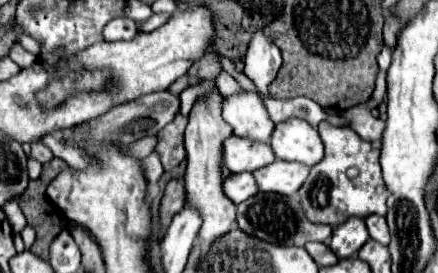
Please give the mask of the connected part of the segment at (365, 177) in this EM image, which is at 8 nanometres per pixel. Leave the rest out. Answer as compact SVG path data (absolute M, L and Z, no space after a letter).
M322 122L318 126L318 132L324 142L326 154L316 166L312 166L306 182L300 188L300 204L308 220L312 220L314 224L338 226L350 216L386 216L388 190L380 172L378 150L346 126L330 126L328 122Z

